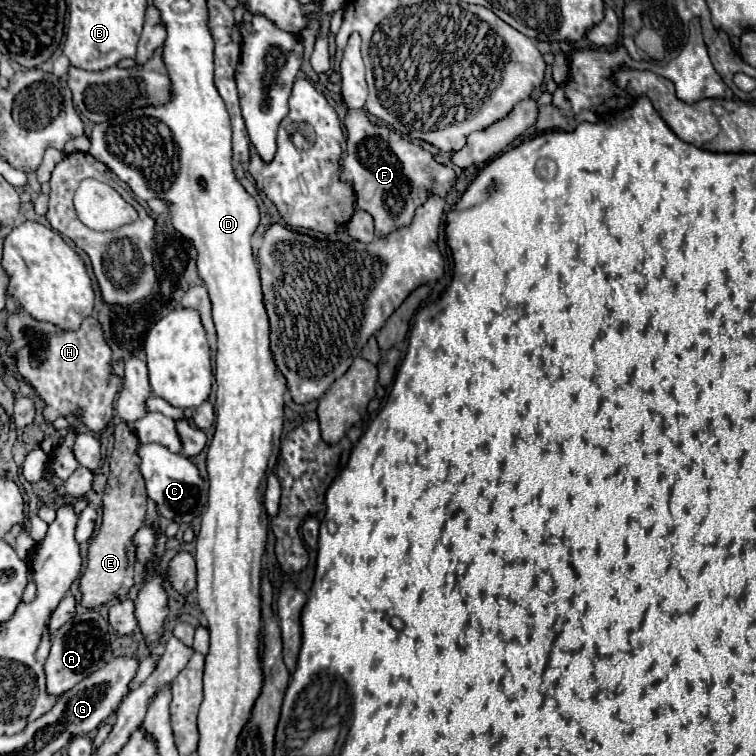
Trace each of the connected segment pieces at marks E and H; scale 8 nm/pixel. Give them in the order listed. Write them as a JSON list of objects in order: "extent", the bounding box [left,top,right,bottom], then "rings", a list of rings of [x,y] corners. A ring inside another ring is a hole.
[{"extent":[80,423,146,609],"rings":[[[118,423],[114,431],[114,449],[110,455],[110,477],[104,487],[102,495],[102,525],[96,537],[88,545],[88,561],[86,569],[80,577],[80,603],[86,609],[100,607],[112,599],[124,599],[134,585],[134,545],[132,535],[144,525],[146,521],[146,487],[140,475],[140,457],[136,455],[138,437],[126,423]]]},{"extent":[6,309,122,433],"rings":[[[16,309],[14,313],[8,315],[6,329],[10,333],[10,343],[8,343],[6,353],[8,353],[8,357],[16,359],[18,373],[36,389],[36,393],[44,401],[42,415],[44,415],[44,421],[48,423],[48,427],[52,427],[56,417],[70,415],[70,417],[80,419],[90,431],[102,433],[106,429],[106,425],[112,421],[114,397],[122,391],[122,377],[118,377],[112,371],[112,349],[106,343],[102,325],[94,317],[86,317],[78,331],[64,331],[58,325],[50,325],[46,321],[36,321],[26,311]],[[36,339],[40,339],[40,343],[42,343],[42,351],[38,355],[36,355]]]}]

